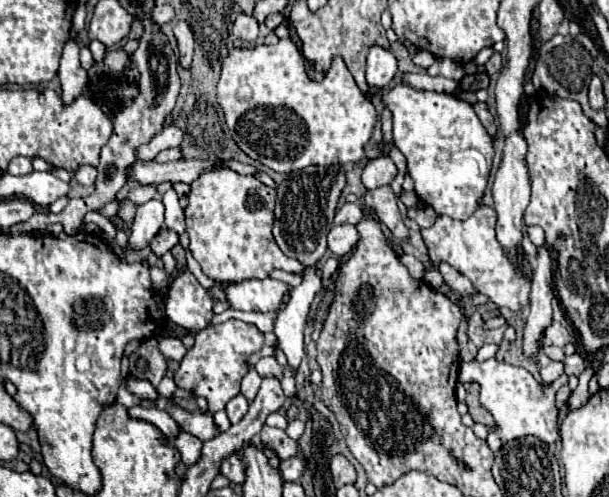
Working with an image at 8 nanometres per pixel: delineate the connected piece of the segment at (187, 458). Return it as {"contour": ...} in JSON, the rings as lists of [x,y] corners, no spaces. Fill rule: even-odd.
{"contour":[[[179,432],[179,438],[177,440],[171,440],[171,438],[165,438],[169,444],[173,444],[179,452],[181,452],[181,460],[183,464],[195,464],[201,456],[201,440],[187,434],[187,432]]]}

